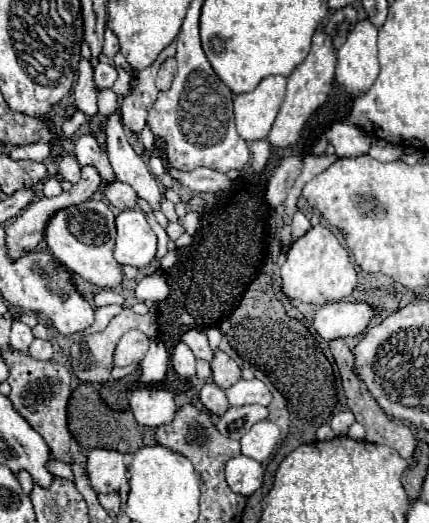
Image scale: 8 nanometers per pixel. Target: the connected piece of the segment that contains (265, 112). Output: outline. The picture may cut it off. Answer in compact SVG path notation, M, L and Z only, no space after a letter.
M267 76L253 92L235 98L235 124L241 138L247 142L267 138L285 98L285 86L287 80L283 76Z

